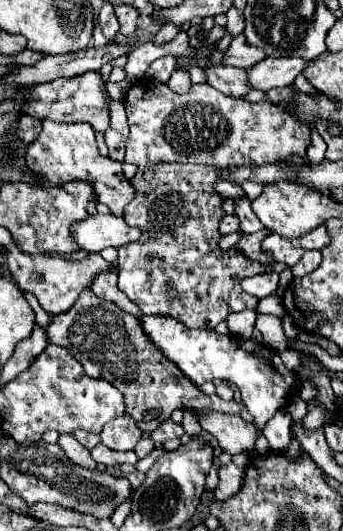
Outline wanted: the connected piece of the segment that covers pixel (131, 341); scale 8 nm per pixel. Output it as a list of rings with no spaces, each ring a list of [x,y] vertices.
[[[86,290],[86,294],[78,298],[72,310],[68,310],[66,314],[58,314],[58,318],[52,318],[46,334],[50,344],[68,348],[68,352],[84,366],[86,374],[94,378],[104,378],[112,386],[116,386],[124,394],[126,414],[138,418],[138,422],[144,420],[144,414],[148,410],[158,412],[154,420],[158,420],[160,424],[164,424],[176,408],[186,408],[194,412],[218,410],[226,414],[238,414],[240,410],[244,410],[242,404],[224,402],[216,394],[202,394],[200,388],[184,378],[182,372],[168,358],[162,358],[162,354],[154,350],[146,334],[142,334],[138,318],[122,314],[122,310],[118,310],[118,306],[114,306],[112,302],[102,302],[92,290]]]

